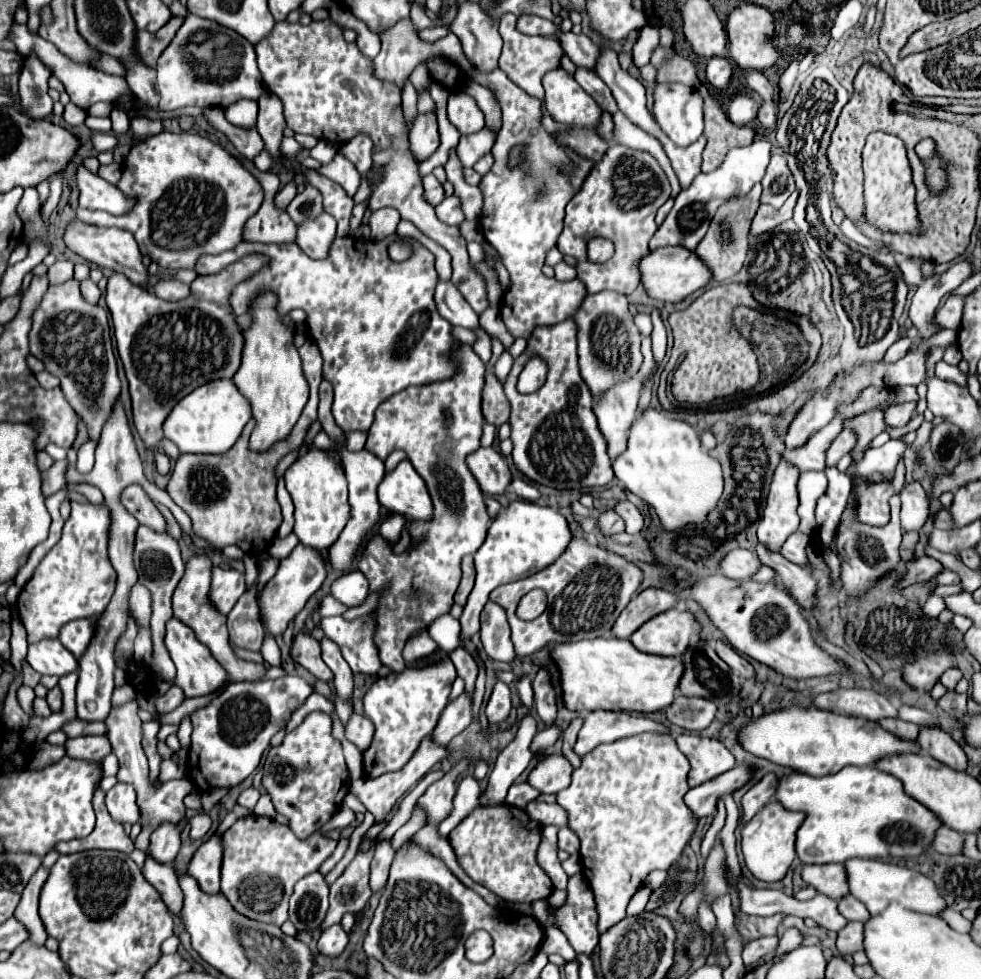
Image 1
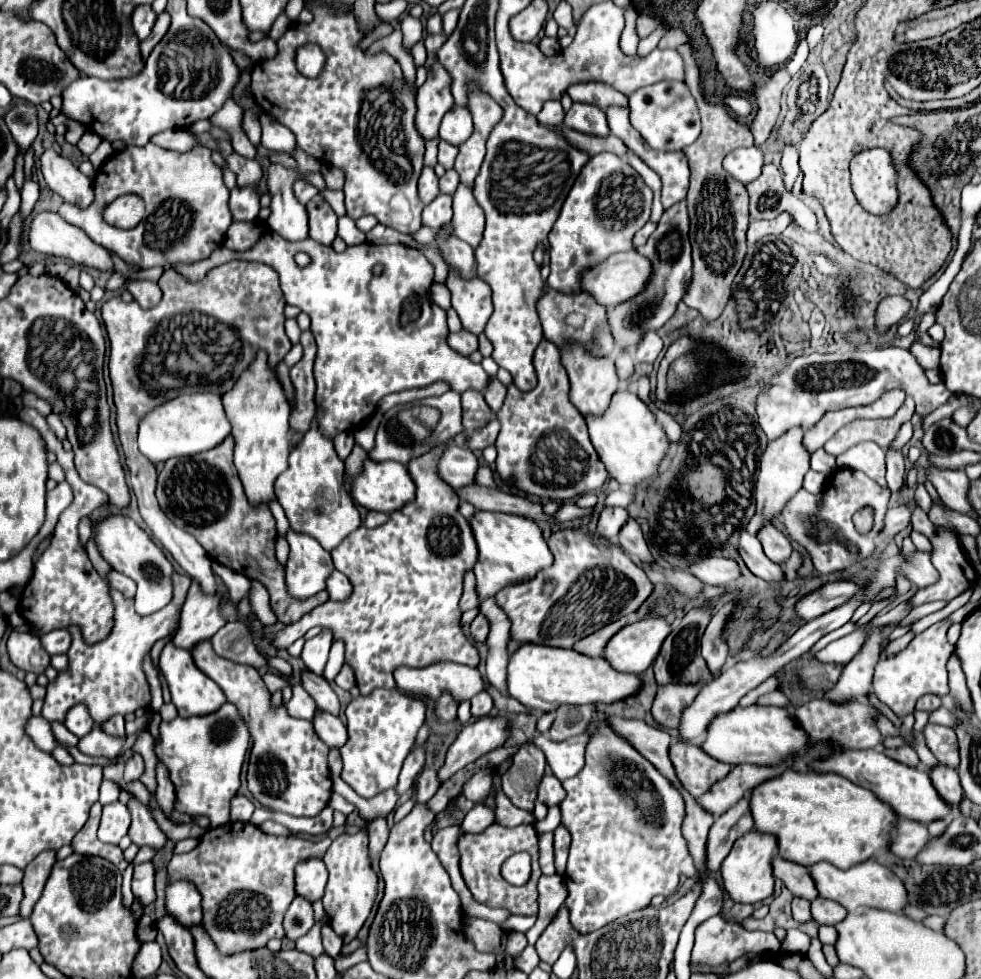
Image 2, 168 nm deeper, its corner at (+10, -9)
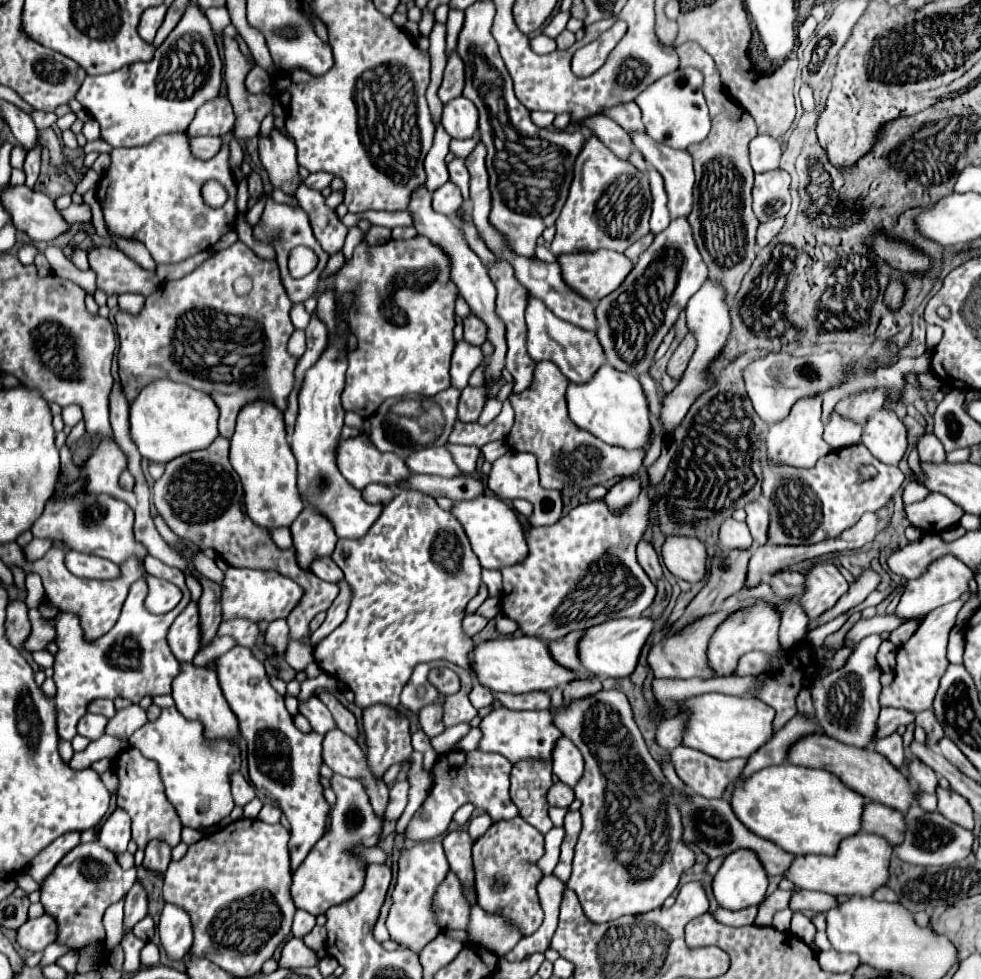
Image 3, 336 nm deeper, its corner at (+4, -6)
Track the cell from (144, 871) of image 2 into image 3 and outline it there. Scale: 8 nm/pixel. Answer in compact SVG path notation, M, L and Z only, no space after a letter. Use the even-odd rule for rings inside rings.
M135 883L125 897L125 917L123 917L123 935L135 927L147 915L147 895L145 889Z

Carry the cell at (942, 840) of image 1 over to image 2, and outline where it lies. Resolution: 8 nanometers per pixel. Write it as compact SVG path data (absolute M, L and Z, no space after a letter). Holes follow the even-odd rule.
M899 820L897 824L897 836L891 844L891 852L899 858L915 858L919 852L923 852L929 844L929 832L927 826L911 820Z

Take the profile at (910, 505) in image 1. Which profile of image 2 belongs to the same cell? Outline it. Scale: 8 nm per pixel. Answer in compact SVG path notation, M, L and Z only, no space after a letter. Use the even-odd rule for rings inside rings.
M887 450L887 486L891 492L901 492L905 486L905 458L903 454Z

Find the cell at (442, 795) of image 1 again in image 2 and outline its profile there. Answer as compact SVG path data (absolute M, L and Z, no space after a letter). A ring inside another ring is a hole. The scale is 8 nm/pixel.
M491 716L465 726L447 748L445 764L437 770L439 782L449 780L455 772L475 762L479 756L503 746L507 738L505 726L507 722L503 718L491 718Z

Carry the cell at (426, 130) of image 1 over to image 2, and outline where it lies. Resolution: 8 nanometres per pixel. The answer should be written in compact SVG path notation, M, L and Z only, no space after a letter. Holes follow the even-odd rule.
M435 64L427 74L427 82L417 90L415 126L425 142L437 138L441 118L447 114L447 110L453 108L453 96L449 84L451 78L447 70Z

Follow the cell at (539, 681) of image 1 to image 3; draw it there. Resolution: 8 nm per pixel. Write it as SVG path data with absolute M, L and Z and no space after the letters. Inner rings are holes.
M517 763L511 771L511 801L519 809L519 817L525 819L529 825L533 825L539 833L547 833L553 823L547 815L547 791L551 787L551 763Z

